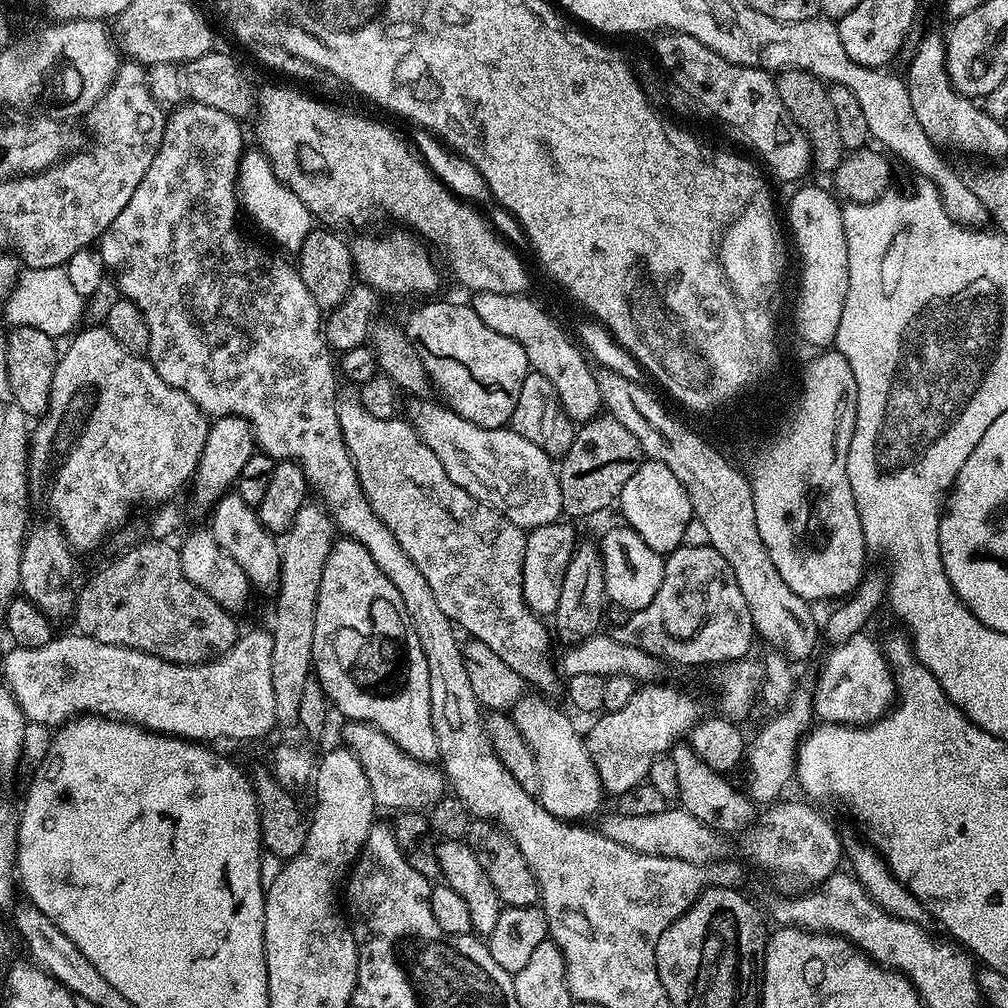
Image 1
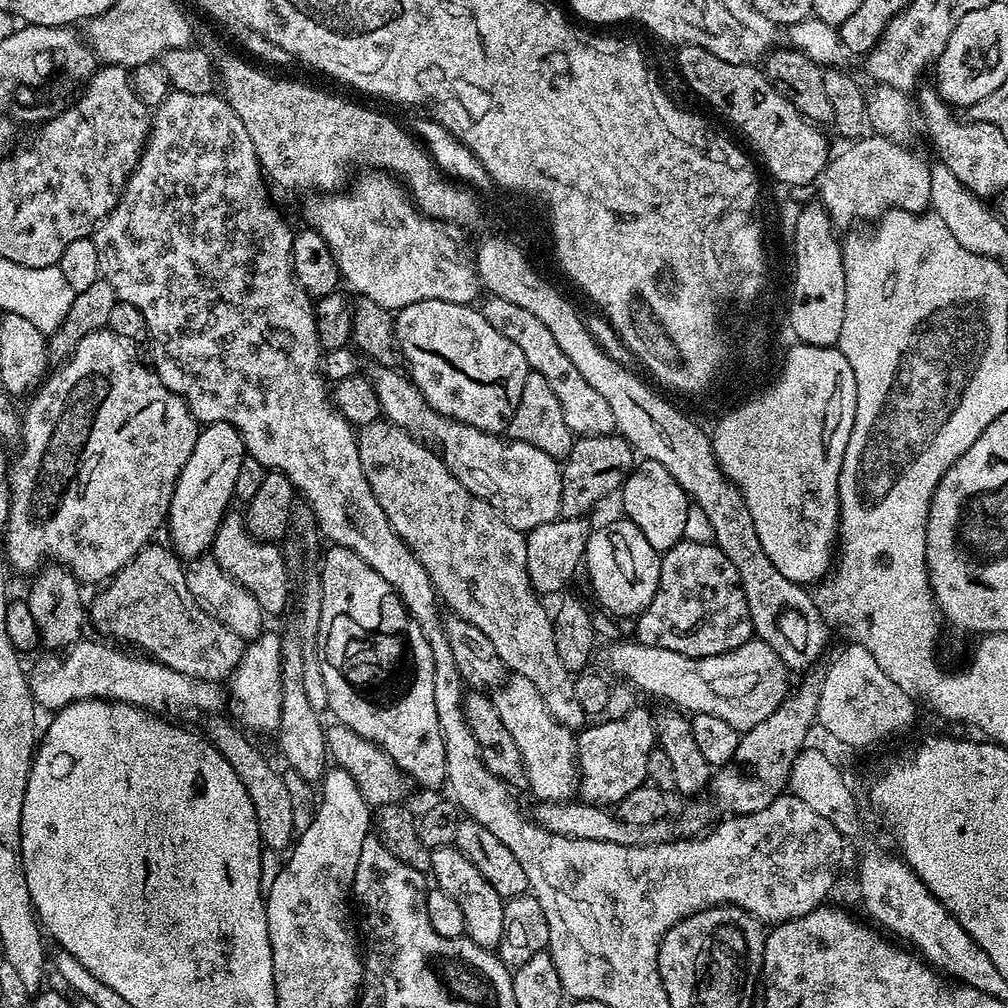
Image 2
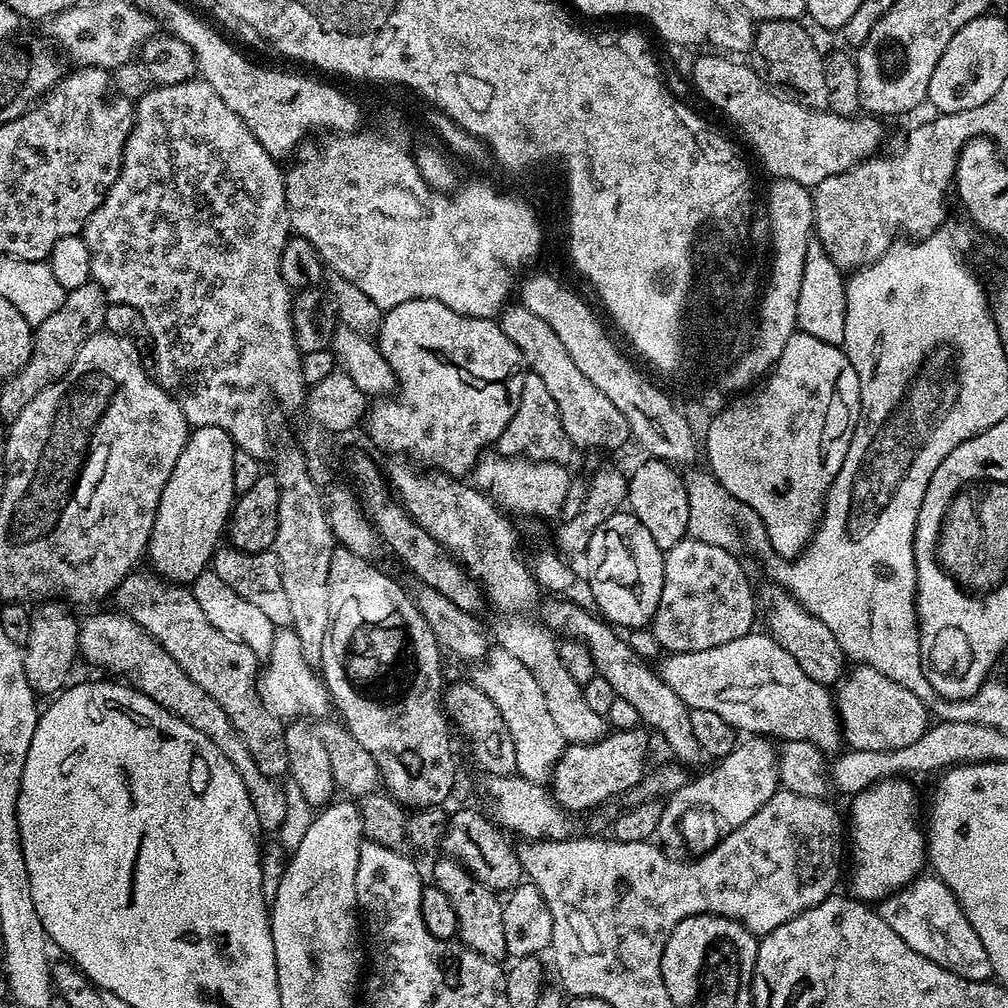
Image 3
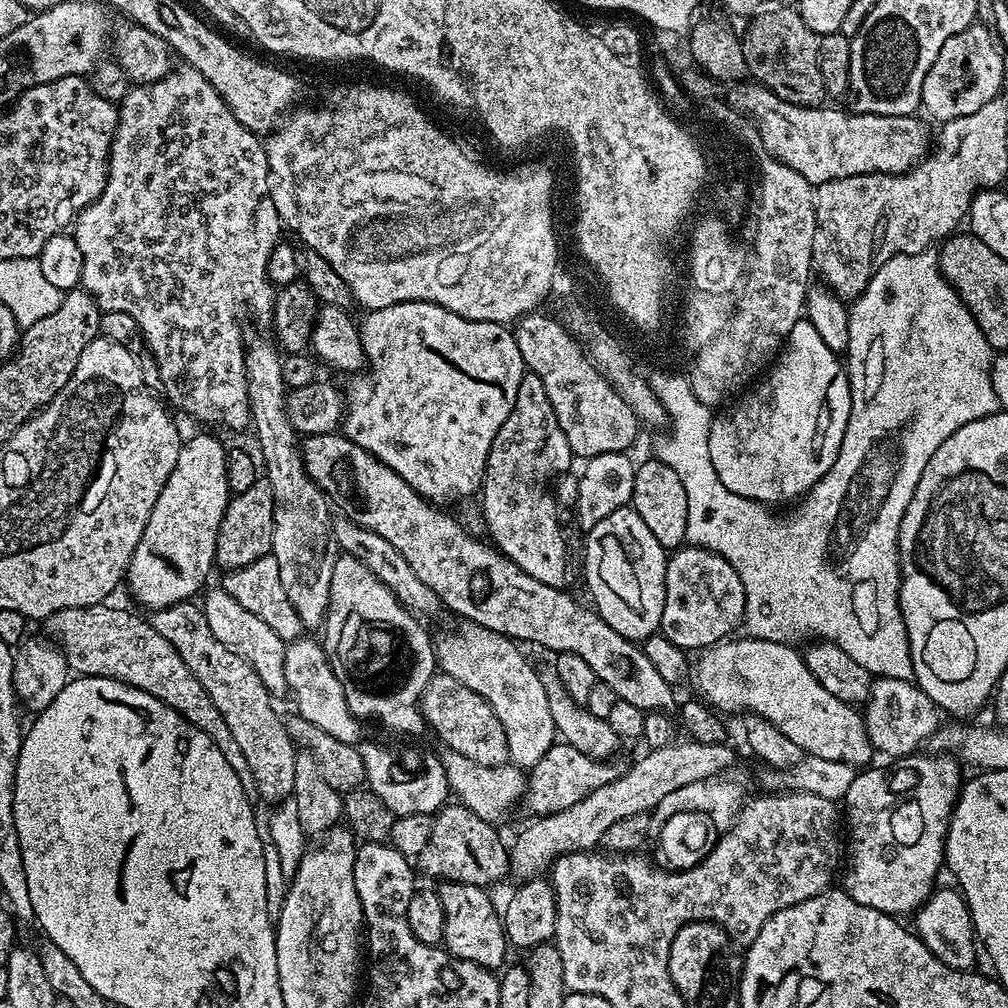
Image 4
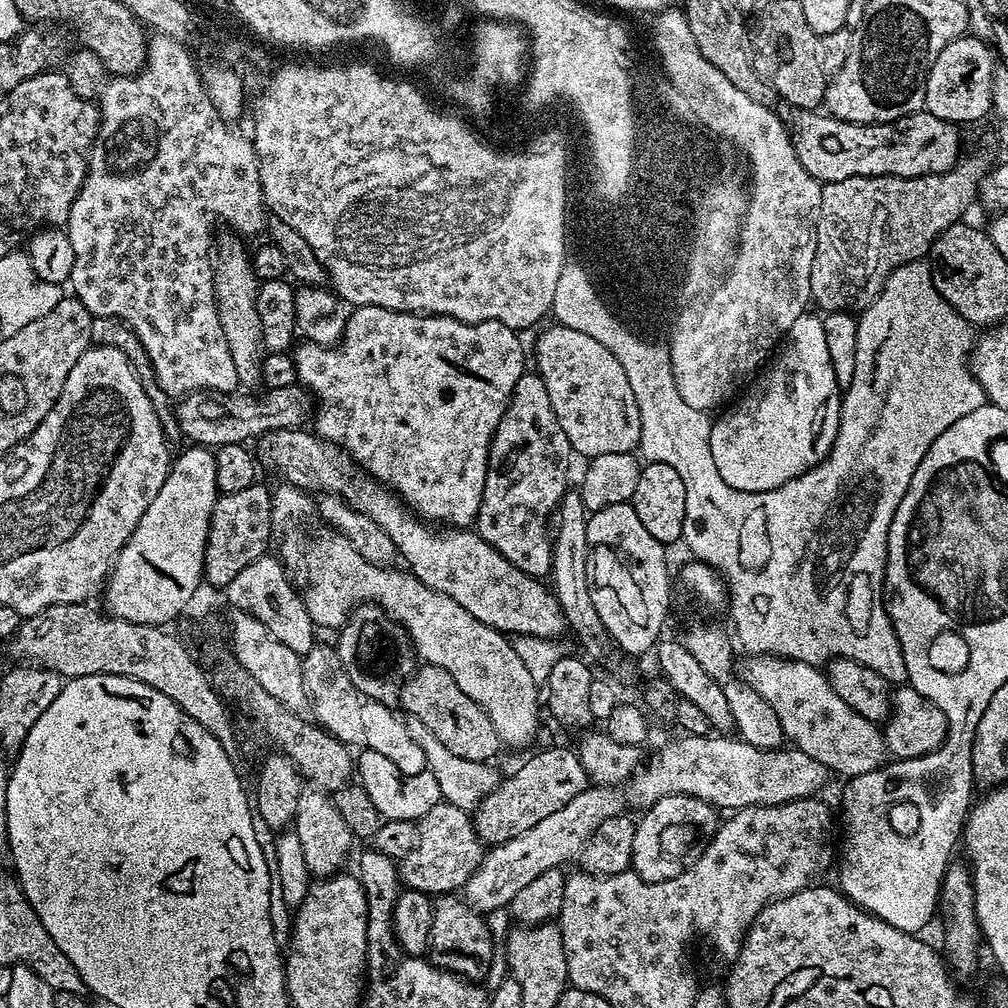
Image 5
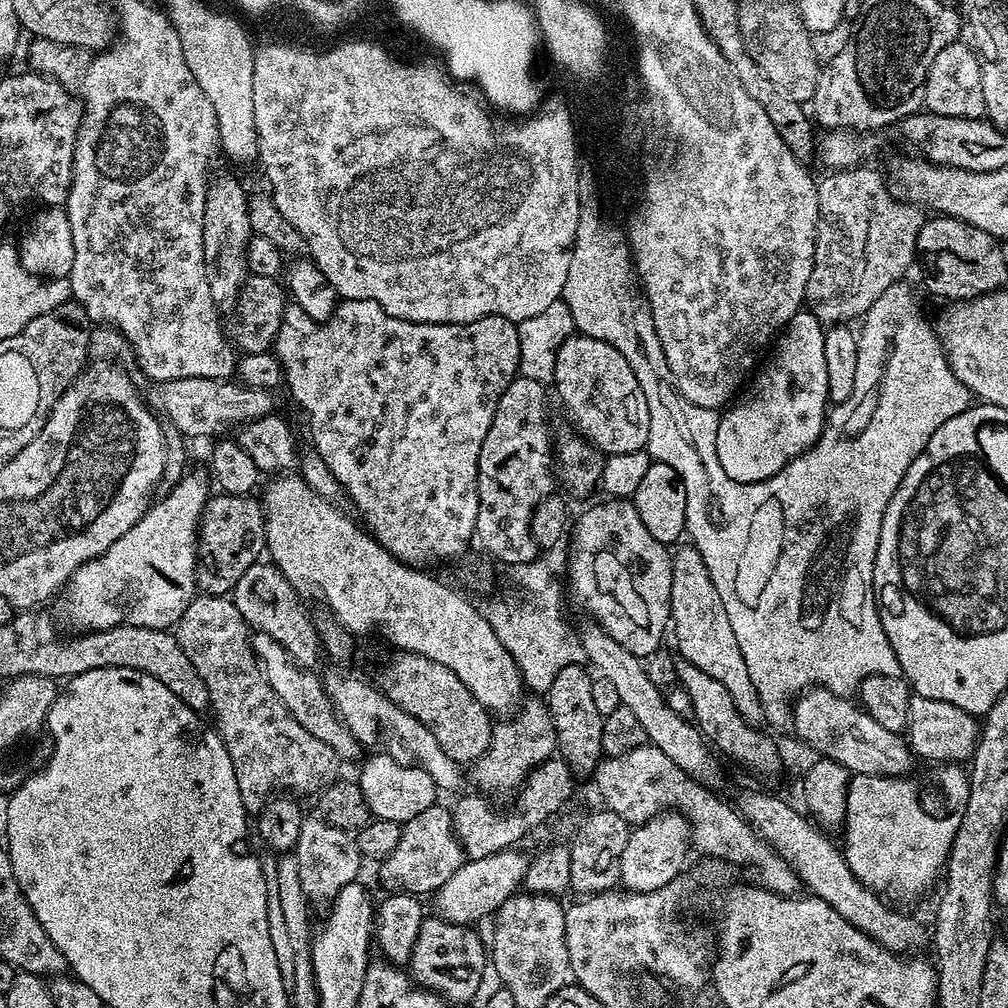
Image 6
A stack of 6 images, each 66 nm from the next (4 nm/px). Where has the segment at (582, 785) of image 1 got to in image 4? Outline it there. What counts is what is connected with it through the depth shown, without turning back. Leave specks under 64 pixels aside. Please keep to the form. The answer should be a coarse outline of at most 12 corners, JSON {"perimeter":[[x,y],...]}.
{"perimeter":[[469,620],[435,641],[439,671],[498,714],[509,761],[558,740],[521,645]]}

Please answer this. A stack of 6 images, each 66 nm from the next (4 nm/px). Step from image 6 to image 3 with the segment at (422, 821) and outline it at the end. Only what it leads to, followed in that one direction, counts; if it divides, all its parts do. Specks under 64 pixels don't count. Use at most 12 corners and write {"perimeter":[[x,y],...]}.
{"perimeter":[[453,811],[442,852],[493,892],[521,883],[520,857],[485,813]]}

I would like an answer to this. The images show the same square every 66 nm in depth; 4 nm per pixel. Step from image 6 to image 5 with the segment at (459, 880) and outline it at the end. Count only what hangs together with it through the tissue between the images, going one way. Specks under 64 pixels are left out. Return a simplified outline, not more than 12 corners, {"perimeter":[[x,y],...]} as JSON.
{"perimeter":[[589,786],[538,826],[487,849],[464,884],[481,914],[507,909],[538,874],[579,857],[625,811]]}

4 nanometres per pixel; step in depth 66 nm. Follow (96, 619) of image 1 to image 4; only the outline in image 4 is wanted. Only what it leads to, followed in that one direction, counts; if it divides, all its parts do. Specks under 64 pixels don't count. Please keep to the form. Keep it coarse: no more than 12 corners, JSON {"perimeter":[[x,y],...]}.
{"perimeter":[[199,603],[150,619],[230,726],[255,795],[294,790],[298,748],[246,658]]}

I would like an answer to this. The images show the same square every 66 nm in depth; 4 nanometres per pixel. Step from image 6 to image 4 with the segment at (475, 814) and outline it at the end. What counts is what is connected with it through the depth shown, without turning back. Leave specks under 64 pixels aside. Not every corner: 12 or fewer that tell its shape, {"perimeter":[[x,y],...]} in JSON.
{"perimeter":[[557,742],[526,776],[523,807],[550,816],[618,768]]}

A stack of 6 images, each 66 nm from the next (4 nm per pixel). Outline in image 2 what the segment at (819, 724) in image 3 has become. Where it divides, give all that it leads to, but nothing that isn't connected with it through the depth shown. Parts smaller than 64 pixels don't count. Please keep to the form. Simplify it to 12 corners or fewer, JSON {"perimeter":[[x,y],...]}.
{"perimeter":[[758,638],[688,657],[639,642],[604,660],[641,693],[741,734],[790,693],[789,668]]}

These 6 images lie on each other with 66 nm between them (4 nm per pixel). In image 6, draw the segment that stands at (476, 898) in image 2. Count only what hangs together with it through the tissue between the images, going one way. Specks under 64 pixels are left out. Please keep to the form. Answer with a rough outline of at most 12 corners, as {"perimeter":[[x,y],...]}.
{"perimeter":[[424,919],[406,968],[449,1005],[476,996],[486,940]]}

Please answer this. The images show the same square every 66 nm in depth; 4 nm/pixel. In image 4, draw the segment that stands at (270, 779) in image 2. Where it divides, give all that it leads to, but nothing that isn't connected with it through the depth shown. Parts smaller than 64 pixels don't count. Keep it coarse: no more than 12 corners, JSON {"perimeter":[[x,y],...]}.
{"perimeter":[[105,602],[58,610],[47,639],[76,676],[158,698],[206,733],[244,792],[230,726],[151,619]]}

